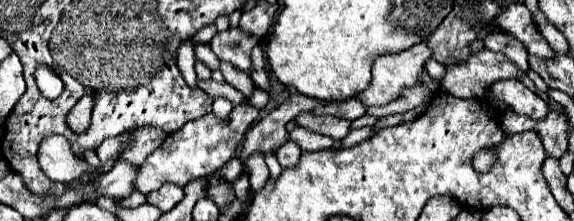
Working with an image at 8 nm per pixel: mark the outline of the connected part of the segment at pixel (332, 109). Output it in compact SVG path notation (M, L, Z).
M350 98L348 102L338 102L338 104L320 104L312 110L314 114L336 114L346 120L356 120L366 114L366 106L358 98Z

